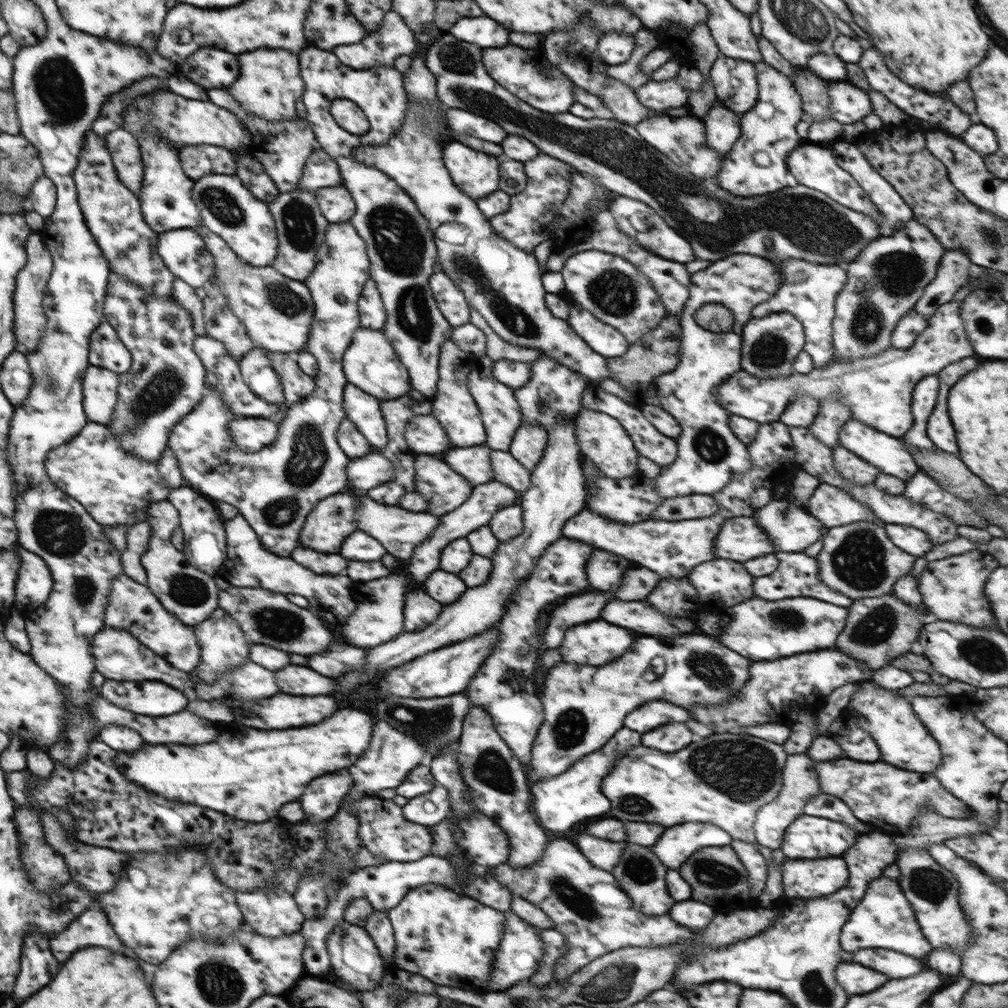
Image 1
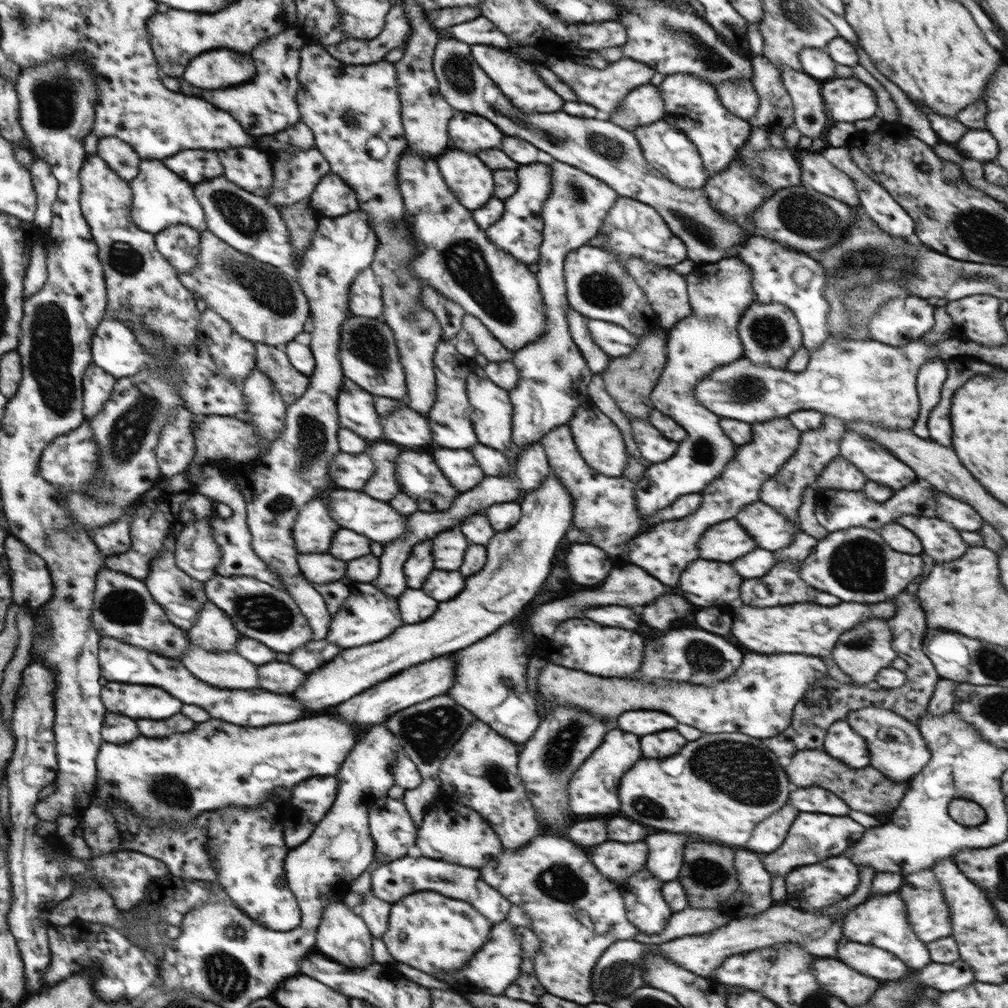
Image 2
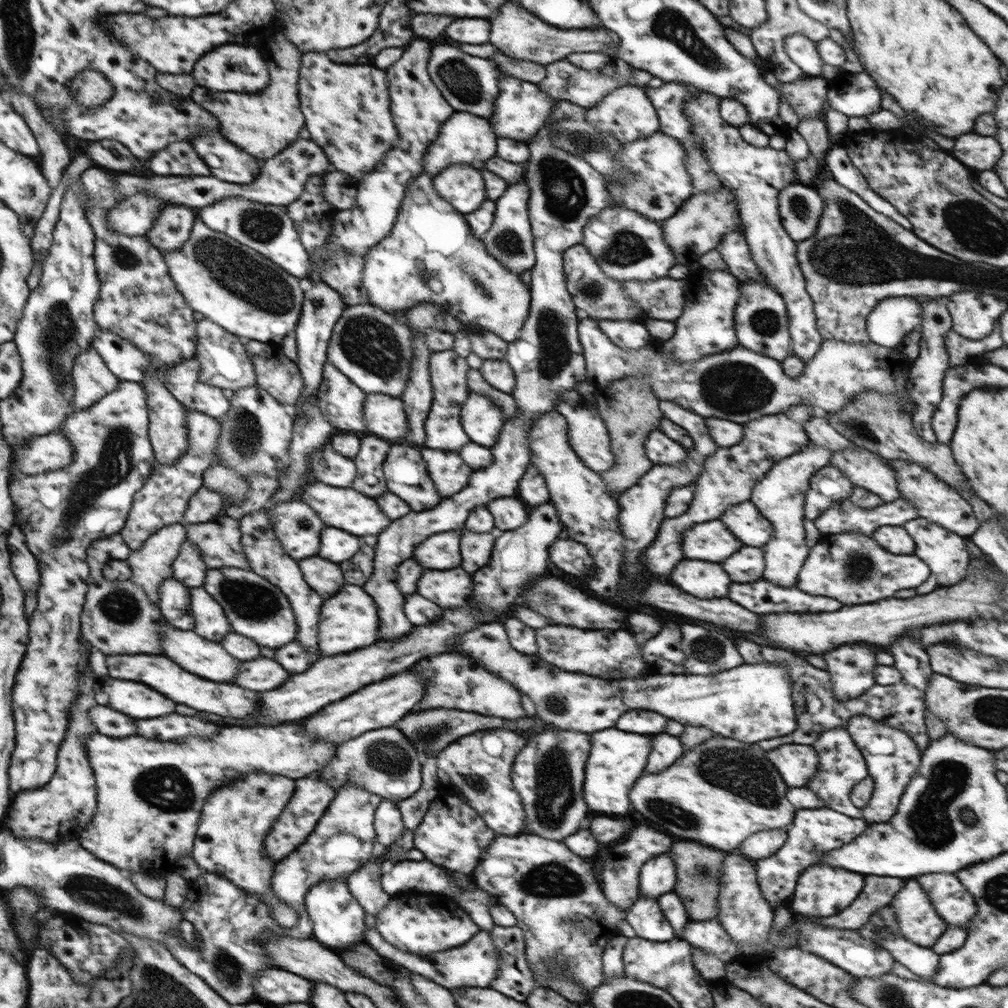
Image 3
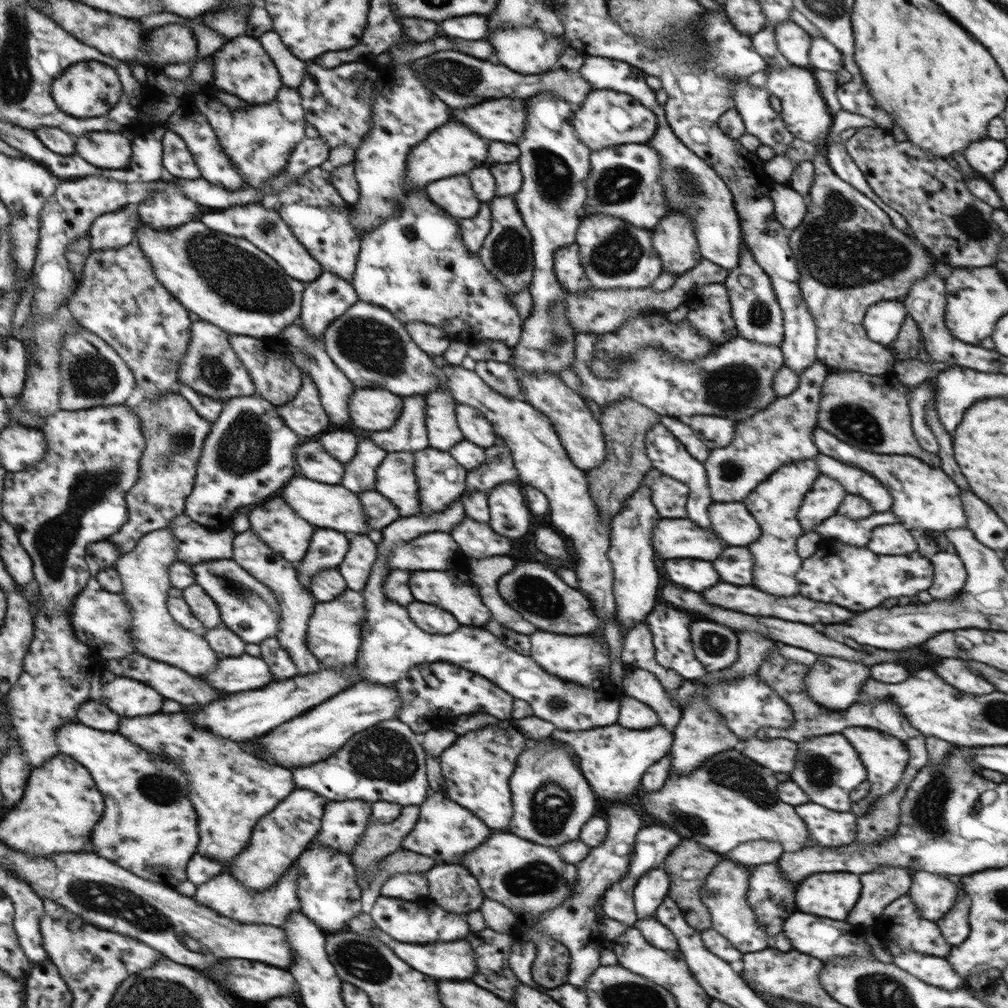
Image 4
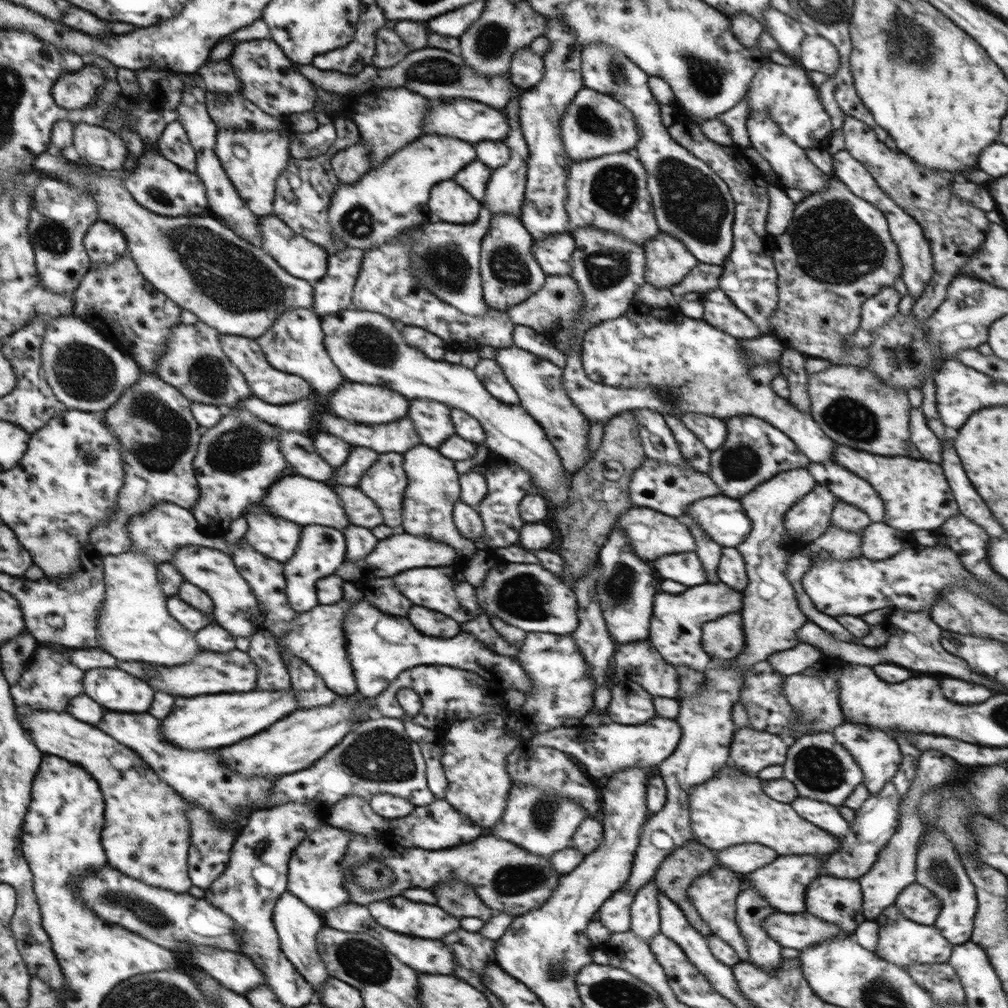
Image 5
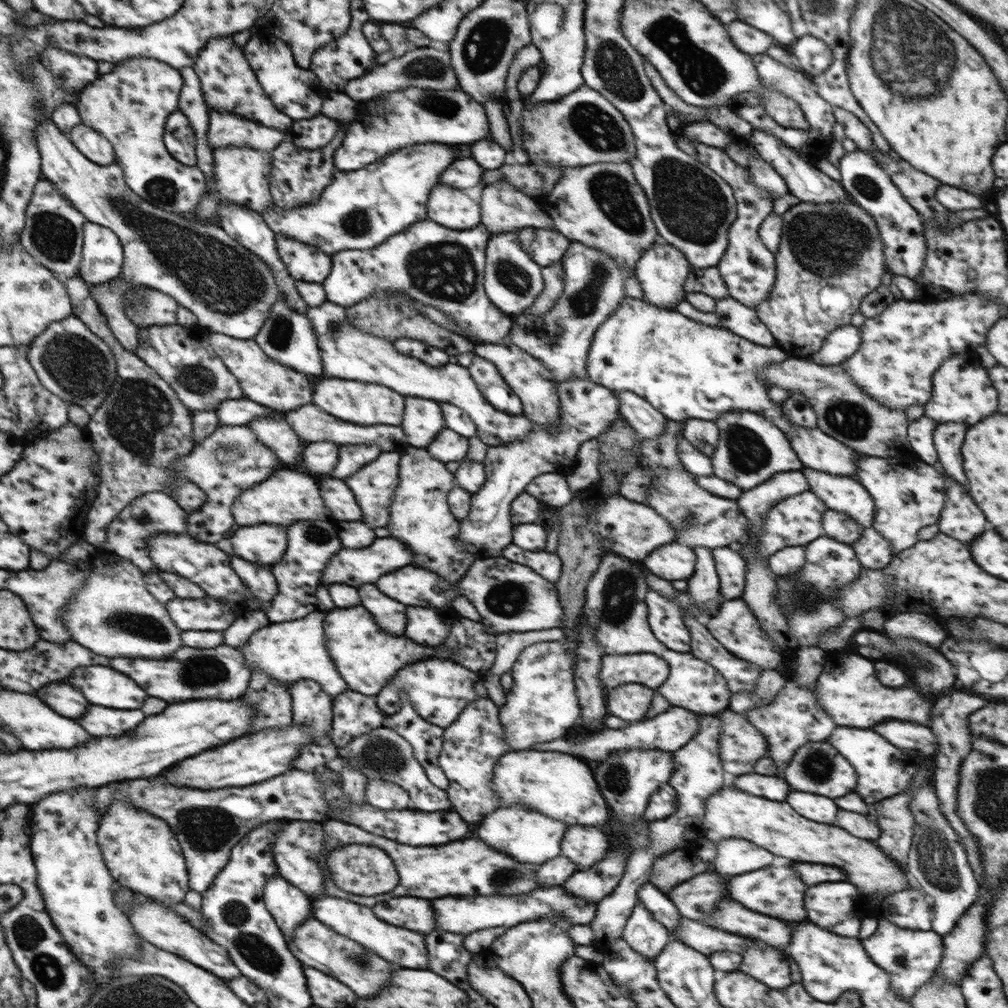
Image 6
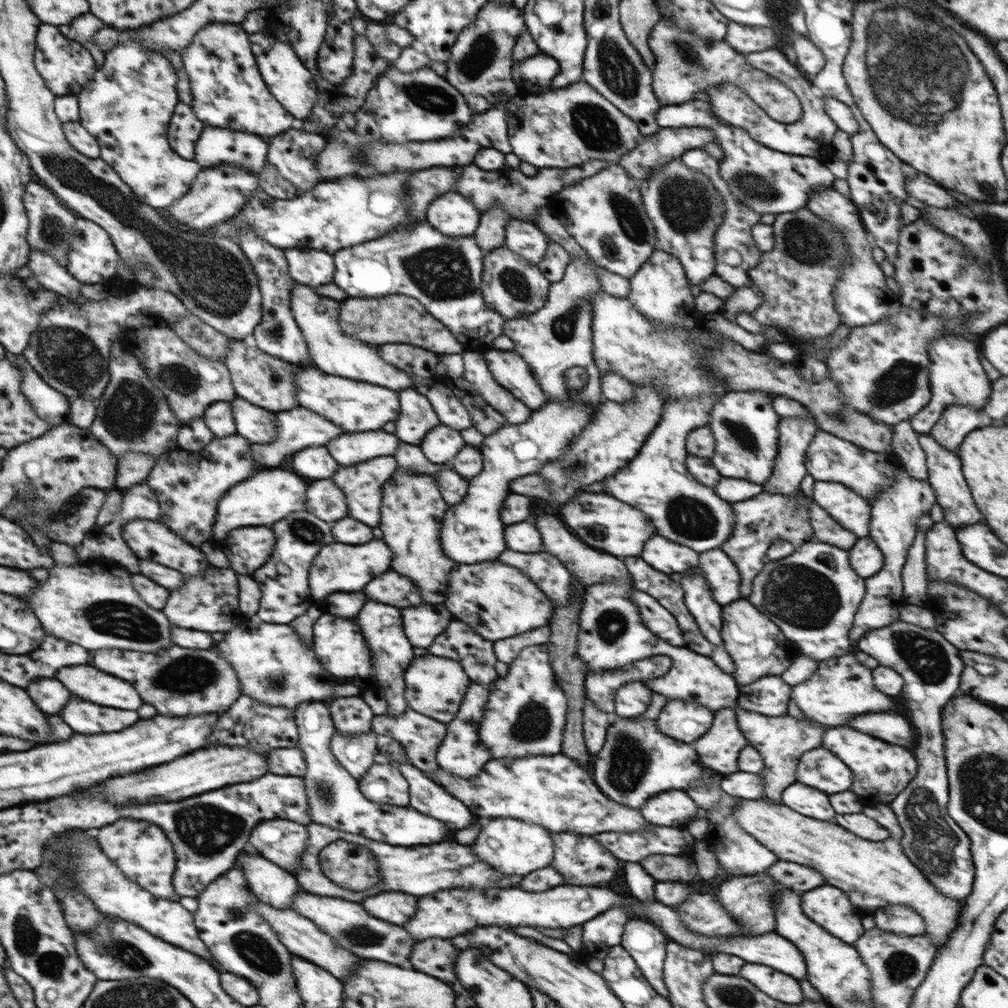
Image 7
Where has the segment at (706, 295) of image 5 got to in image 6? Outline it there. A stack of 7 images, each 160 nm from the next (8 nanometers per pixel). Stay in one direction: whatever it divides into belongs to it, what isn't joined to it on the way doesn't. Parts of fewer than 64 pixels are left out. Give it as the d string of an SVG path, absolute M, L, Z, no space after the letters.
M735 298L716 299L715 313L723 322L723 328L748 339L753 344L764 347L777 347L774 335L759 319L754 309L744 306Z

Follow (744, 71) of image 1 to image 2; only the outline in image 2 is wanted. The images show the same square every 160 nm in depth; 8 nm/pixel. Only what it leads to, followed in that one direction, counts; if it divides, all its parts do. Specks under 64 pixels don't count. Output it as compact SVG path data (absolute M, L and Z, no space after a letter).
M751 81L720 83L716 90L720 103L732 115L746 121L756 115L759 97Z

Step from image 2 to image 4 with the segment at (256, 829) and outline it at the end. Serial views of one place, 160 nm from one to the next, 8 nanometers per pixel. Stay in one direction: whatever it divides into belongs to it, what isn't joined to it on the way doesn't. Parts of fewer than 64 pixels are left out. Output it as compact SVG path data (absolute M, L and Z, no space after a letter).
M182 712L124 718L124 730L118 730L118 734L128 734L132 742L140 742L144 750L152 750L152 754L176 762L187 774L189 801L194 802L199 814L200 854L219 860L227 868L248 846L259 818L274 810L280 798L284 800L295 789L290 769L258 760L240 750L236 742L196 730Z

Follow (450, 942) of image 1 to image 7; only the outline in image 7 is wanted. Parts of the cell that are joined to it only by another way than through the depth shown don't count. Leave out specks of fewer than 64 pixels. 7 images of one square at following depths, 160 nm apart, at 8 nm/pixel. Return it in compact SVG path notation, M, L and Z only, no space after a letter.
M400 892L380 893L366 897L360 903L368 911L368 914L400 926L414 916L417 907L414 896L400 894Z

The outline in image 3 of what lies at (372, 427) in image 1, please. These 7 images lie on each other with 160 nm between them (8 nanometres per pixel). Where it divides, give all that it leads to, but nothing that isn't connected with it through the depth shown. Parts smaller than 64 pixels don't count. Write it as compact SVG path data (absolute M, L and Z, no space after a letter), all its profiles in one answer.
M332 363L323 366L322 384L317 390L319 409L328 422L331 422L338 432L367 432L363 419L363 404L367 394L358 388L346 375L342 374Z

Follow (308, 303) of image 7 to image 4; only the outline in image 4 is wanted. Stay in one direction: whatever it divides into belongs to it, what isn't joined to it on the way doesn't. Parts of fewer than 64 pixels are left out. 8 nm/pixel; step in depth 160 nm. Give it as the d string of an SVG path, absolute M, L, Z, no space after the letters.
M356 301L342 316L336 318L323 332L322 346L334 364L358 389L380 388L398 396L430 394L443 388L457 403L472 406L483 412L493 426L498 443L505 444L511 452L517 471L518 482L529 484L542 491L549 500L550 522L565 538L570 538L578 556L576 575L578 591L592 606L600 626L591 632L595 640L604 640L606 620L616 614L612 584L614 572L608 559L611 535L610 522L599 516L597 504L592 500L587 474L570 460L562 446L550 419L521 397L508 398L492 390L474 370L460 365L438 368L432 356L424 353L408 334L405 323L389 310L372 303Z

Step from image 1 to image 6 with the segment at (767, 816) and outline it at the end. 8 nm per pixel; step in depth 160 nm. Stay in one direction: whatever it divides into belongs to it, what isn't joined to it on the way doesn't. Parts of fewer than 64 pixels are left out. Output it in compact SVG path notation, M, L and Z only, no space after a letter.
M725 838L716 844L712 868L724 876L738 876L770 866L774 855L757 844L741 838Z

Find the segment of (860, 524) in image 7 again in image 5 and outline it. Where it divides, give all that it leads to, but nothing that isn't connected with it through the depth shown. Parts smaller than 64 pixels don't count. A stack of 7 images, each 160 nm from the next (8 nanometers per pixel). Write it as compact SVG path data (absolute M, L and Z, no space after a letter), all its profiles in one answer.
M834 461L811 462L807 469L817 484L828 487L837 497L837 502L845 502L863 510L871 522L884 520L884 503L873 486L863 478Z

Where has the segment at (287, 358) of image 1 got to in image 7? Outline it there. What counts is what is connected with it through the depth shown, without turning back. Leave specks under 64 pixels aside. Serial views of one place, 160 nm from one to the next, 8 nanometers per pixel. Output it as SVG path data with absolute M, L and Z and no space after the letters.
M234 339L228 346L224 362L230 368L232 384L238 397L273 413L299 406L295 397L295 372L292 363L269 356L258 348L250 348L240 339Z

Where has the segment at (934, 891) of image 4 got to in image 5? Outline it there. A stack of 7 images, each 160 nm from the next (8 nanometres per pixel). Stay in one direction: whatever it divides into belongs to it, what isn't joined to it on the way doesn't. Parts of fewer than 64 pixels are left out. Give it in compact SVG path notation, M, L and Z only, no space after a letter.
M916 882L904 888L894 903L906 918L924 926L933 926L941 909L940 899Z

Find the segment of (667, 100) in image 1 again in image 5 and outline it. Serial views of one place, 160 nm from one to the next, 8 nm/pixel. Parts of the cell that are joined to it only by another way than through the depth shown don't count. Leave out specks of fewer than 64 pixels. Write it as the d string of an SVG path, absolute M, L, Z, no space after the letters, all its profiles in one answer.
M585 87L580 89L573 102L568 104L566 114L562 118L560 133L562 133L564 151L572 161L590 160L626 151L632 152L640 140L635 118L624 105L620 105L620 102L610 95Z

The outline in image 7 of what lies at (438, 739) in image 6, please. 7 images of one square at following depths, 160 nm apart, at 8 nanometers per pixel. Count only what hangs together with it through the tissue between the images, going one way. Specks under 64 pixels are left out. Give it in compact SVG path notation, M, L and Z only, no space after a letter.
M407 708L405 712L396 716L391 714L374 715L371 720L371 730L376 734L388 735L390 738L396 739L405 748L409 762L416 768L430 774L434 778L434 782L439 784L439 780L434 777L435 770L439 767L436 755L438 747L446 736L446 724Z

